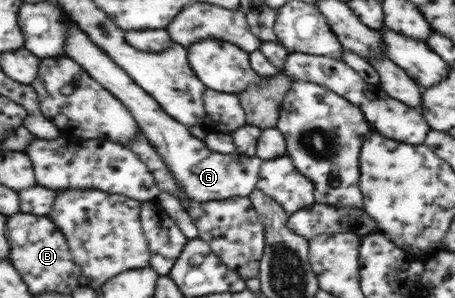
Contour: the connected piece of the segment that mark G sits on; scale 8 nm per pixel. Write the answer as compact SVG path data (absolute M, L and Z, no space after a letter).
M70 20L65 55L73 59L88 76L98 81L108 92L113 93L125 104L133 118L140 124L140 130L156 148L161 160L175 175L180 189L191 199L199 202L223 200L234 197L249 197L255 189L263 159L237 153L223 154L212 151L204 140L198 139L183 123L178 123L167 113L144 88L101 47L86 35L85 31Z

